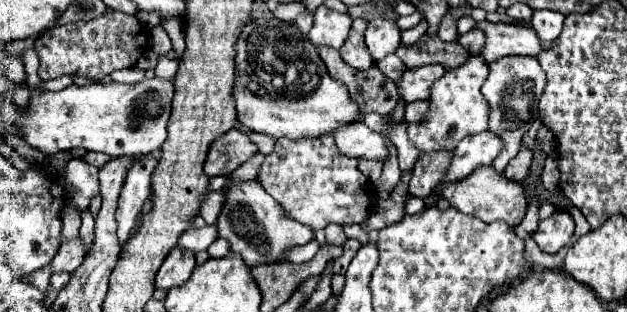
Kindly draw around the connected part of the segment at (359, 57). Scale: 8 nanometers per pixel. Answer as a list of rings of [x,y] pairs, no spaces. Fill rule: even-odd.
[[[358,18],[354,20],[352,24],[352,30],[350,30],[350,36],[348,40],[344,42],[344,46],[340,48],[340,54],[342,54],[342,60],[350,66],[354,66],[356,70],[366,70],[374,64],[368,48],[366,48],[366,42],[364,42],[364,30],[366,30],[368,22]]]

